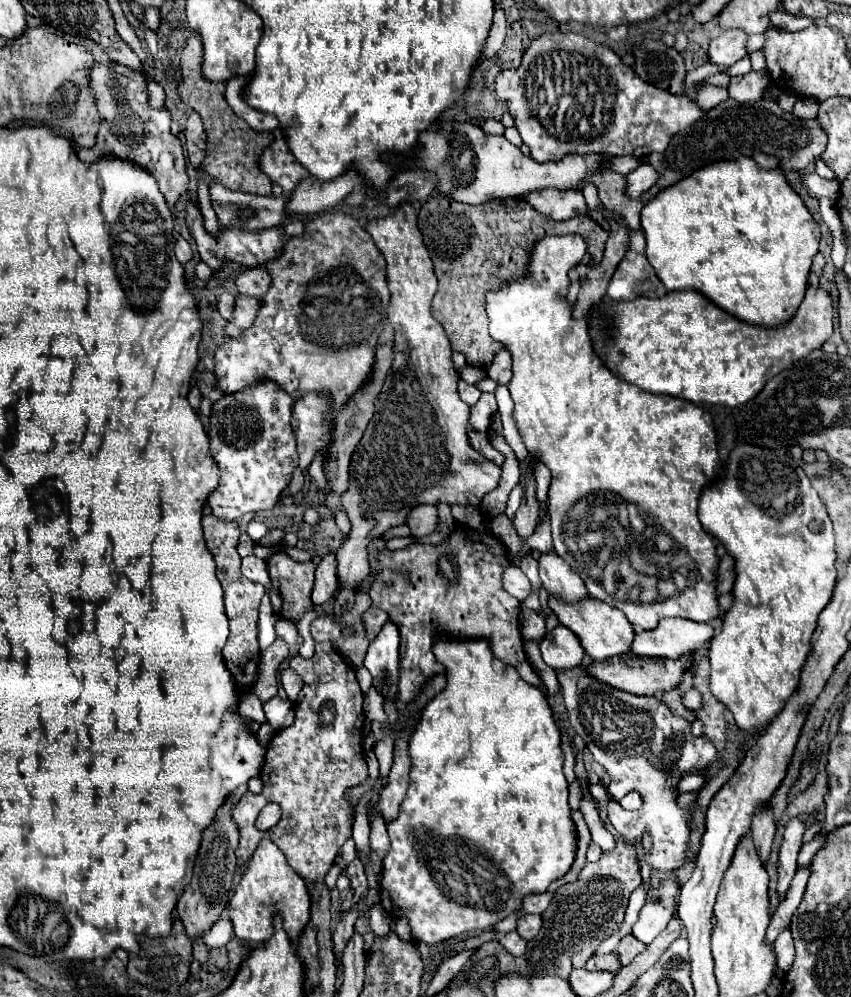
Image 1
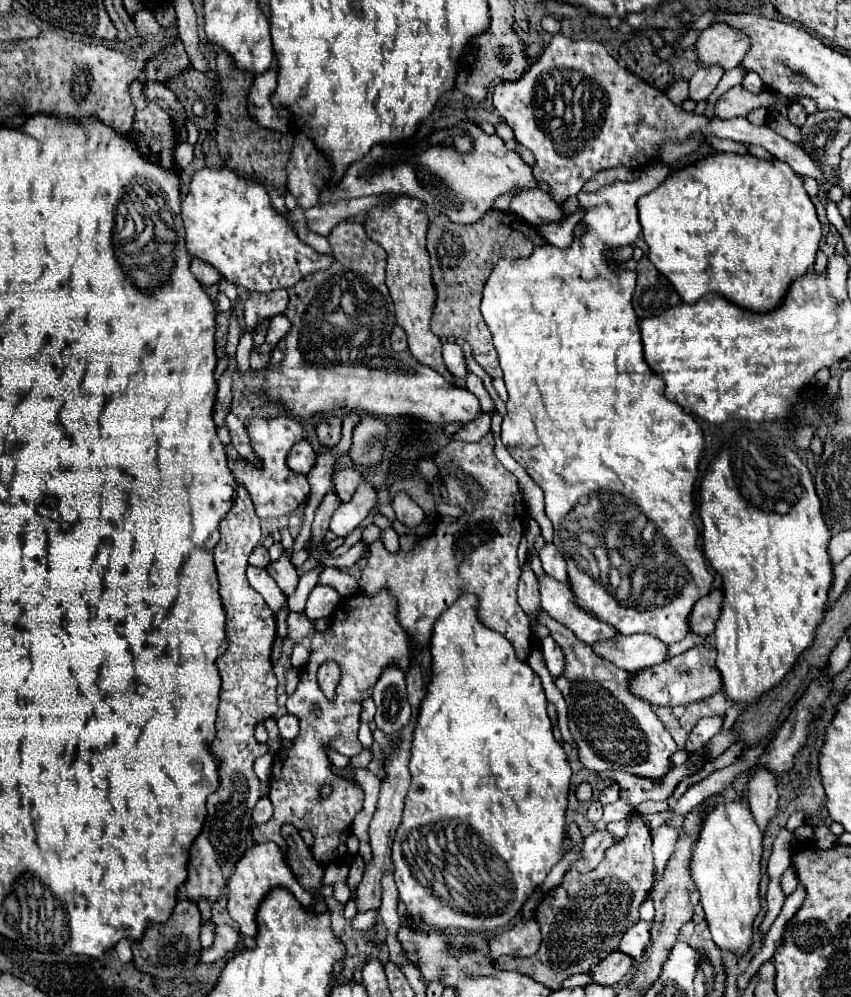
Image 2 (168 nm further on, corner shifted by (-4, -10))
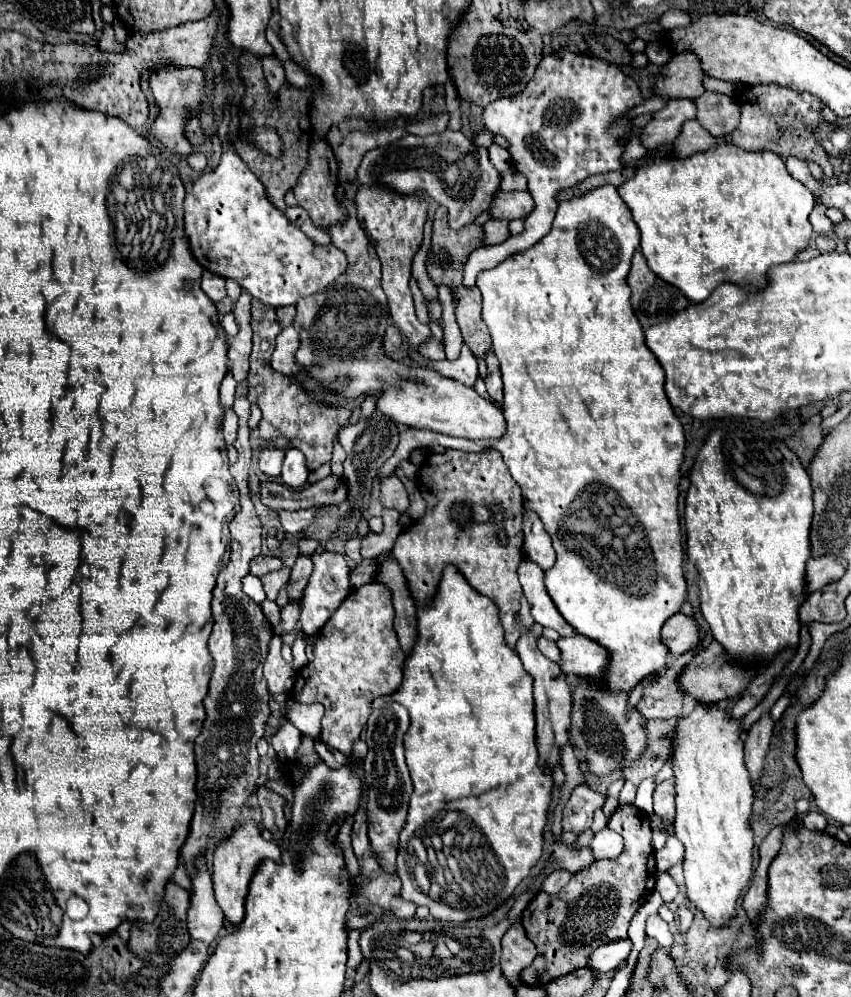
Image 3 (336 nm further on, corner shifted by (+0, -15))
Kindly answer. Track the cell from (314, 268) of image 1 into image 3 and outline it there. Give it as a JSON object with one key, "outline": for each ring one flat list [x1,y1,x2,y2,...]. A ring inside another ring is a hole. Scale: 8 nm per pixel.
{"outline":[[353,213,345,223,335,223,327,231,331,243,347,255,349,267,333,287,297,301,293,327,299,333,299,349,295,353,295,363,309,371,311,377,321,377,325,375,323,371,335,371,331,377,321,377,321,385,327,391,343,393,347,399,379,395,375,401,377,411,395,423,463,439,501,437,505,431,503,411,479,397,473,387,465,387,459,381,447,379,425,367,407,367,405,363,383,355,389,307,381,289,381,265,375,247]]}

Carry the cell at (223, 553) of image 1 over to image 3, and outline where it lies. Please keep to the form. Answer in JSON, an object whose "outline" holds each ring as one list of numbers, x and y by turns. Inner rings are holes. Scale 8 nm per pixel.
{"outline":[[239,383,235,389,233,411,239,417,235,449,239,459,231,465,231,475,241,493,241,509,229,523,231,527,231,557,227,565,217,575,217,585,213,589,213,633,209,637,209,651,213,655,215,667,209,681,209,693,203,699,207,719,201,735,195,739,195,759,197,759,197,801,195,815,191,821,189,837,181,849,181,859,189,875,197,873,195,861,203,855,215,851,233,829,241,823,241,809,249,795,257,789,259,779,259,753,255,743,263,737,269,711,269,691,263,683,263,663,267,659,269,641,273,637,271,623,263,615,261,607,243,593,241,579,249,573,249,561,261,553,261,523,255,515,253,503,247,493,247,471,251,463,249,445,249,401,247,383]]}

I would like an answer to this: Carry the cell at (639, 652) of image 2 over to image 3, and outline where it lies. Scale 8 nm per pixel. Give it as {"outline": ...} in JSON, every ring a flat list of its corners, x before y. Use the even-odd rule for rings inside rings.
{"outline":[[583,635,561,637,561,669,565,675,599,675,609,665,609,651]]}

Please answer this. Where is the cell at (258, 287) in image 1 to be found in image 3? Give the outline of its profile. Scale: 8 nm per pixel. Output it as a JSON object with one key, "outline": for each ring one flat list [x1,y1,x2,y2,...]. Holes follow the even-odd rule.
{"outline":[[293,305,277,307,277,323,279,323,281,327,287,327,287,325,291,325,291,321,293,321,293,315,295,315,295,307,293,307]]}

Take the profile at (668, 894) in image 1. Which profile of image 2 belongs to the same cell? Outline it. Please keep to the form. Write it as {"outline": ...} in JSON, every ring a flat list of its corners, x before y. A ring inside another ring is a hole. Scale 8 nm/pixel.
{"outline":[[639,920,635,926,631,926,631,930,627,930,627,934,623,934,617,950,631,958,641,958,645,946,649,944,649,938,651,938,649,930,651,930,651,922]]}

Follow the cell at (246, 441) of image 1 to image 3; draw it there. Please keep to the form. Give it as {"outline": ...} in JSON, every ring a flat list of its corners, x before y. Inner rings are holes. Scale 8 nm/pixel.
{"outline":[[267,447,259,451,259,469,269,477,275,479,281,475,281,463,285,459,285,451,279,447]]}

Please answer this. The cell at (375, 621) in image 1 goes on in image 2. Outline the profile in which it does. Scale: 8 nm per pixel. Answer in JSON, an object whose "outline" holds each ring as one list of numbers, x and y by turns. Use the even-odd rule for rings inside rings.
{"outline":[[379,590,379,594,375,594,373,598,357,592,339,602,337,610,331,616,331,626,325,632,313,634,309,662,301,670,297,690,287,700,287,712,299,718,301,730,291,748,279,750,275,754,269,792,275,814,267,824,251,828,253,840,257,844,271,840,283,852,287,852,285,840,279,830,283,824,293,824,295,828,309,830,313,834,313,856,317,862,331,864,347,854,347,832,355,814,363,808,363,790,329,770,327,748,331,746,349,758,357,756,363,750,361,742,357,740,363,700,371,696,375,682,387,666,397,666,399,670,407,672,409,662,409,640,405,630,399,626,397,602,389,594,389,590],[327,660,335,660,341,668,341,680,335,690,335,700,325,698,317,684,317,670],[323,784,333,786,333,794,329,798,319,796,319,788]]}

